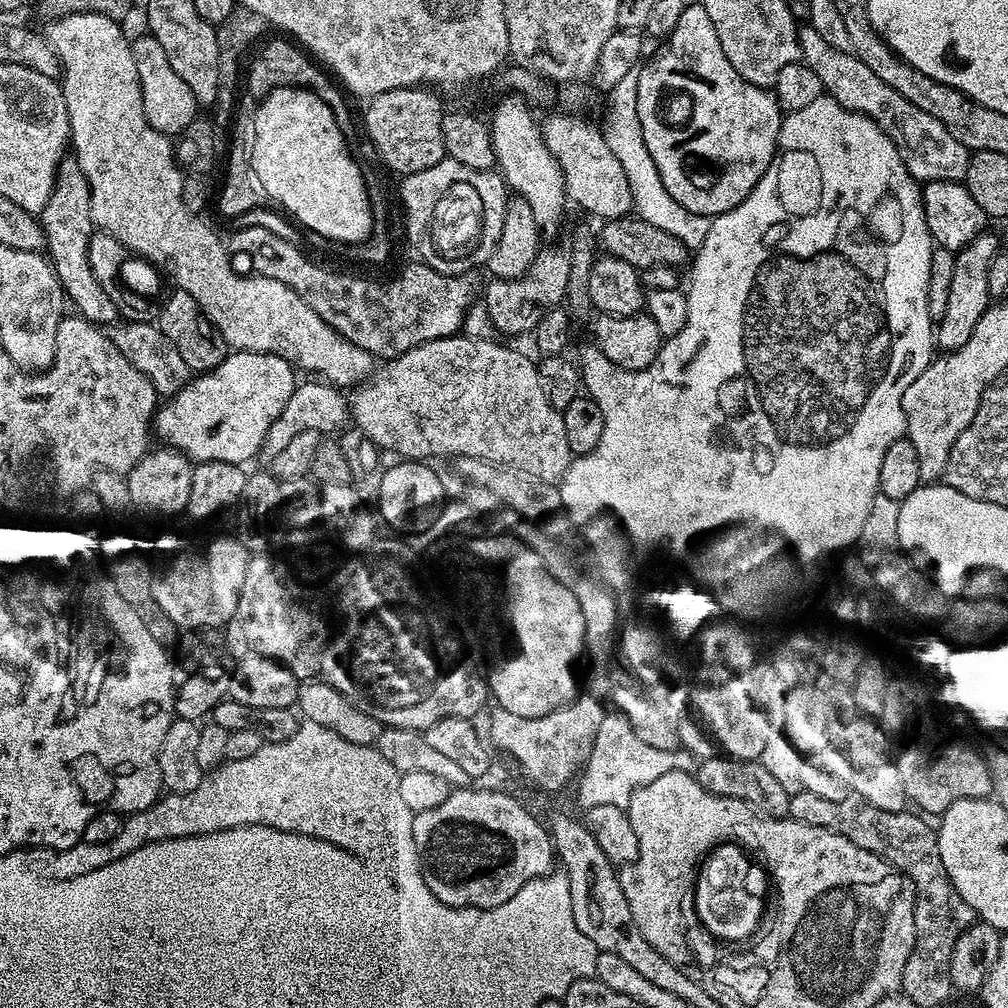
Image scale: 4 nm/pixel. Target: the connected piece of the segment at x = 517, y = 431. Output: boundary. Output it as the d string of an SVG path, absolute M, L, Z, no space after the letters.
M457 334L419 344L406 350L401 356L393 356L387 362L381 363L384 364L381 368L379 365L368 379L360 381L347 393L346 399L350 405L350 416L355 427L363 430L366 438L373 440L385 453L397 452L397 457L400 458L424 462L432 458L428 456L452 456L451 458L474 456L495 464L502 464L506 468L517 468L526 474L534 474L536 480L559 481L574 459L570 442L566 442L566 426L561 409L550 406L540 381L537 361L535 359L532 361L530 357L523 356L522 353L515 352L504 344L495 344L494 341L495 339L481 338L476 334Z

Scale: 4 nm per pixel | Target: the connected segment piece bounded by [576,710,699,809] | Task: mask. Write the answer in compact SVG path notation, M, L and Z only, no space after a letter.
M618 710L605 713L594 746L591 747L590 758L581 769L576 787L578 798L585 809L596 805L612 805L625 809L630 798L642 786L649 785L663 774L682 771L695 773L699 759L685 749L674 751L656 750L633 732L633 728Z

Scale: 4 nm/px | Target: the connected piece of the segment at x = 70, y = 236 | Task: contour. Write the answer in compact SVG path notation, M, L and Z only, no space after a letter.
M65 158L56 171L56 185L38 219L44 230L46 254L64 288L67 299L74 302L79 315L97 326L108 326L119 319L119 312L102 284L94 277L88 258L90 238L94 231L90 214L86 174L75 158Z

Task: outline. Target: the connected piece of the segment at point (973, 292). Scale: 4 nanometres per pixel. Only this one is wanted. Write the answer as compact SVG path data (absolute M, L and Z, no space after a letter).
M985 230L956 253L946 314L942 314L942 318L934 328L934 344L941 353L947 354L958 350L958 346L964 346L969 340L970 334L974 334L974 326L978 326L978 318L982 318L984 311L989 308L990 262L994 258L994 254L1001 251L1001 248L999 238L991 230Z

